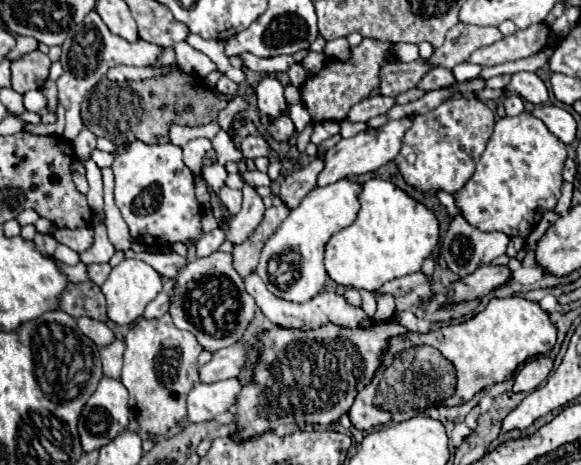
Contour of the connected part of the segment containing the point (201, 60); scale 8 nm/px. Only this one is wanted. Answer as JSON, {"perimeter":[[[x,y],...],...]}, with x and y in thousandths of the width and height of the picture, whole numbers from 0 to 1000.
{"perimeter":[[[310,90],[299,99],[303,108],[303,129],[313,142],[317,155],[330,159],[330,163],[358,163],[361,155],[372,151],[372,138],[348,112],[341,112],[337,103],[330,103],[324,90]]]}

